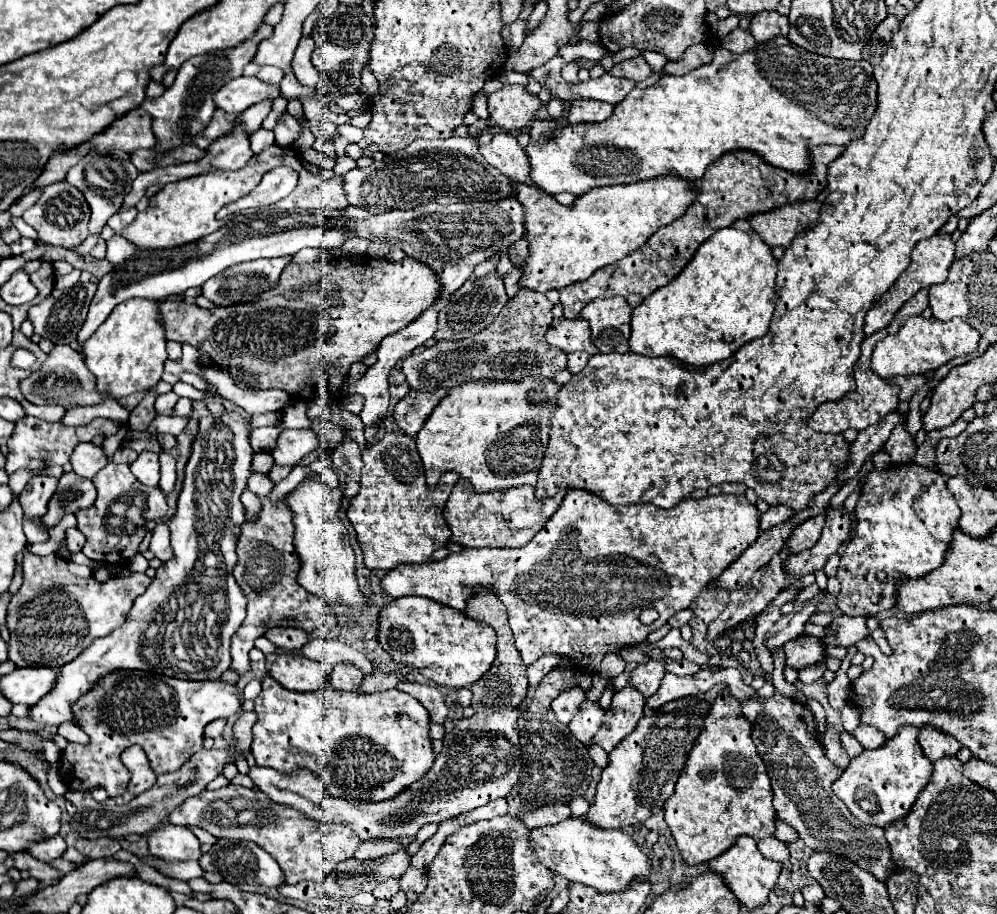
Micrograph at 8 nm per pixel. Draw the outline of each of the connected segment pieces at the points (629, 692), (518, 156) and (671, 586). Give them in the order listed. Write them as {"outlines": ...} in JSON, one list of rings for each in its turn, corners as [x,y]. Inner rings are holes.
{"outlines":[[[[626,684],[614,694],[612,704],[602,720],[602,728],[592,738],[592,742],[610,752],[624,736],[628,736],[636,728],[638,720],[642,718],[642,710],[644,698],[640,696],[640,692],[636,692],[636,688],[632,688],[632,684]]],[[[496,132],[492,142],[480,148],[480,154],[486,158],[486,162],[494,168],[498,168],[504,176],[530,184],[528,172],[528,156],[524,154],[524,148],[518,144],[514,134],[508,132]]],[[[568,490],[568,494],[564,496],[558,512],[554,512],[554,516],[544,524],[544,528],[522,548],[472,548],[472,550],[462,550],[458,554],[450,554],[444,560],[438,562],[426,562],[420,566],[412,566],[412,564],[400,564],[396,566],[392,572],[388,572],[382,580],[380,580],[380,588],[384,594],[392,596],[392,598],[400,598],[400,596],[426,596],[434,602],[440,602],[444,606],[450,606],[454,610],[464,610],[466,608],[466,600],[476,592],[478,586],[488,586],[488,590],[492,590],[506,606],[508,610],[508,620],[516,638],[516,648],[522,654],[522,662],[526,666],[530,666],[532,662],[536,662],[542,654],[548,652],[560,652],[560,654],[568,654],[572,660],[572,666],[578,670],[598,670],[600,668],[600,660],[604,658],[604,654],[608,652],[620,652],[624,646],[636,646],[640,642],[646,640],[646,636],[658,628],[662,628],[668,618],[672,614],[676,614],[678,610],[690,608],[692,602],[696,600],[696,596],[700,596],[700,592],[712,582],[716,580],[716,576],[720,576],[720,572],[724,572],[724,568],[728,568],[728,564],[732,564],[732,560],[736,560],[736,556],[740,556],[740,552],[744,552],[744,548],[748,548],[750,544],[756,542],[756,538],[760,536],[760,510],[750,504],[746,500],[746,496],[736,496],[736,494],[718,494],[718,496],[706,496],[700,500],[694,498],[684,498],[676,508],[670,510],[662,510],[654,504],[632,504],[632,506],[620,506],[616,508],[614,504],[604,504],[604,500],[600,500],[598,496],[592,496],[592,492],[580,492],[580,490]],[[654,608],[658,610],[658,620],[652,624],[642,624],[638,620],[642,610]]]]}

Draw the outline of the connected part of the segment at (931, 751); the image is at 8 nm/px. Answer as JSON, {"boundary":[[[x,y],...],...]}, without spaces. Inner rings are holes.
{"boundary":[[[918,728],[918,742],[930,762],[936,762],[946,756],[954,756],[960,750],[960,742],[944,732],[934,732],[934,728]]]}

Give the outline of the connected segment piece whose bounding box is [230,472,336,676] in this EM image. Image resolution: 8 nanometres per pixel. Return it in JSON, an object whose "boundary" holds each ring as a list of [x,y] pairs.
{"boundary":[[[256,472],[250,480],[248,480],[248,490],[254,490],[254,494],[260,498],[262,502],[262,510],[258,512],[258,518],[254,522],[244,522],[240,528],[240,536],[236,542],[236,554],[238,554],[238,562],[234,566],[234,578],[236,584],[242,588],[244,596],[248,598],[248,606],[246,606],[246,620],[242,622],[242,628],[238,628],[238,632],[232,636],[232,670],[238,672],[240,676],[244,676],[250,670],[250,660],[248,660],[248,652],[254,648],[254,640],[258,636],[264,636],[268,628],[272,626],[296,626],[302,628],[306,632],[328,632],[334,624],[336,624],[336,614],[332,610],[332,606],[328,606],[324,600],[320,600],[320,596],[312,596],[310,592],[304,592],[304,588],[300,588],[300,584],[296,584],[296,572],[300,570],[300,558],[296,556],[296,548],[292,544],[292,510],[288,508],[286,498],[272,502],[270,494],[274,490],[274,482],[270,482],[268,478],[264,478],[264,474]]]}

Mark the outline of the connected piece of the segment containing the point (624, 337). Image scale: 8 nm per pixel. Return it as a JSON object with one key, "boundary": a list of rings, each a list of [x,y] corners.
{"boundary":[[[624,296],[594,300],[582,310],[582,316],[590,322],[592,342],[602,354],[630,352],[632,308]]]}

